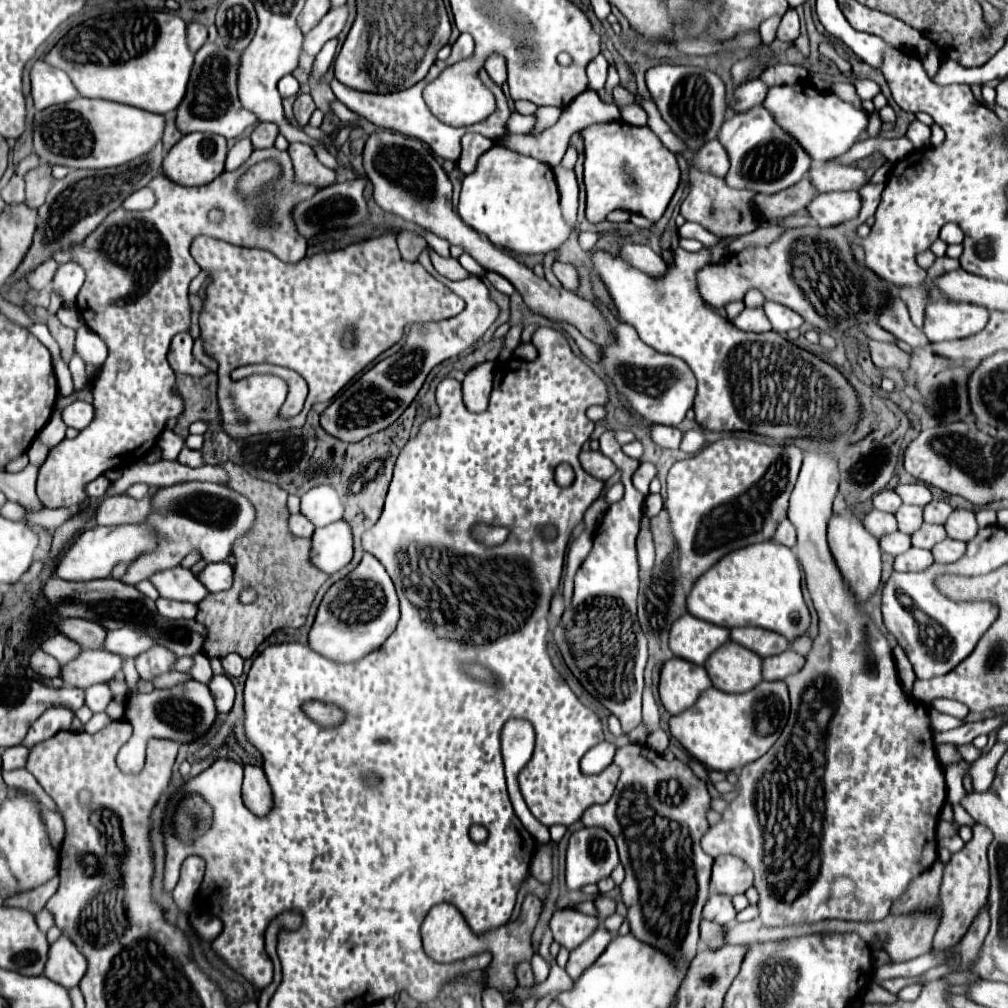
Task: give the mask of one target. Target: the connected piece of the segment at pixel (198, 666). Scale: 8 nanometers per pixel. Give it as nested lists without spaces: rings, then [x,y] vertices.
[[[195,655],[195,665],[193,665],[193,669],[189,671],[189,675],[193,677],[193,679],[197,679],[197,681],[201,681],[201,683],[209,683],[211,681],[211,677],[213,677],[213,673],[211,673],[211,667],[209,667],[209,659],[205,657],[205,655]]]

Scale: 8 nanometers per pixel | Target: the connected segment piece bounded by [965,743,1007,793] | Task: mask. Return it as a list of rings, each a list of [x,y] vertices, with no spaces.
[[[995,743],[995,747],[993,747],[989,753],[981,755],[977,761],[969,763],[969,769],[965,771],[965,775],[971,777],[973,789],[975,789],[977,793],[989,791],[989,787],[991,787],[991,783],[993,783],[993,779],[995,779],[997,763],[999,763],[999,759],[1003,757],[1005,751],[1007,751],[1007,745],[1005,745],[1005,743],[1003,743],[1003,745]]]

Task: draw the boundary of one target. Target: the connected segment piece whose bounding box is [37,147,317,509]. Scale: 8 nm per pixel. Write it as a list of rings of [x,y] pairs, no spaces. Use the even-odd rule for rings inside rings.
[[[271,149],[253,151],[253,155],[247,159],[245,165],[241,165],[237,171],[225,171],[215,181],[201,185],[201,187],[183,187],[179,183],[173,183],[165,175],[157,175],[151,179],[149,189],[155,193],[157,203],[149,211],[125,211],[123,207],[115,209],[107,215],[107,219],[85,239],[83,245],[71,249],[71,251],[59,251],[55,253],[55,259],[59,263],[75,261],[79,263],[85,273],[85,285],[81,287],[77,295],[77,309],[87,323],[89,329],[93,329],[109,347],[109,357],[103,363],[101,373],[93,379],[93,407],[95,417],[93,421],[79,431],[75,439],[63,439],[57,447],[49,451],[47,461],[41,465],[37,475],[37,495],[43,499],[45,507],[83,507],[87,503],[87,483],[95,477],[103,475],[109,469],[125,469],[139,461],[139,457],[145,457],[147,451],[155,447],[157,437],[165,429],[165,421],[169,417],[179,417],[185,409],[183,397],[175,391],[175,373],[167,363],[167,351],[169,343],[177,333],[187,333],[191,327],[191,303],[189,303],[189,283],[193,277],[199,275],[199,265],[189,253],[189,247],[195,237],[201,233],[209,233],[209,237],[217,237],[234,245],[243,247],[261,247],[275,253],[285,263],[299,263],[305,257],[307,241],[297,233],[293,221],[291,221],[291,209],[295,203],[309,199],[315,195],[313,185],[295,185],[293,179],[293,165],[289,159],[289,153]],[[275,159],[281,163],[283,175],[277,181],[279,191],[275,195],[263,195],[261,205],[251,205],[251,201],[239,201],[239,177],[249,171],[259,161]],[[211,209],[221,209],[225,213],[225,219],[215,225],[207,219]],[[261,209],[267,209],[271,217],[275,217],[277,225],[257,223]]]

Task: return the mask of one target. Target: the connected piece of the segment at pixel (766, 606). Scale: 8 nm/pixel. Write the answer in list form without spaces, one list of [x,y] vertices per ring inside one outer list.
[[[773,541],[755,543],[731,551],[719,565],[711,567],[697,579],[687,595],[687,611],[697,619],[733,629],[733,627],[761,627],[787,637],[791,643],[805,635],[811,625],[809,609],[801,593],[801,567],[797,555]]]

